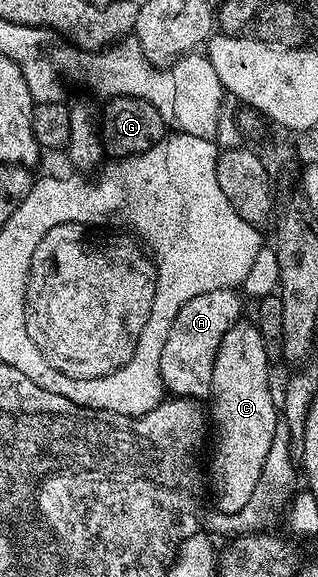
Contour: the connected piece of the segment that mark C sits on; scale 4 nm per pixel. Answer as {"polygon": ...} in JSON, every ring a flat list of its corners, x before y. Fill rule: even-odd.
{"polygon":[[241,321,235,323,222,337,222,345,214,361,212,374,212,394,210,404,210,423,217,427,216,444,211,444,212,464,206,467,206,487,210,492,210,503,215,510,222,513,237,513,245,507,246,501,255,495,258,477,270,452,270,443,274,438,275,425,278,420,278,404,273,395,274,385,268,380,270,364,266,349,262,345,262,333,258,333,255,322]]}

